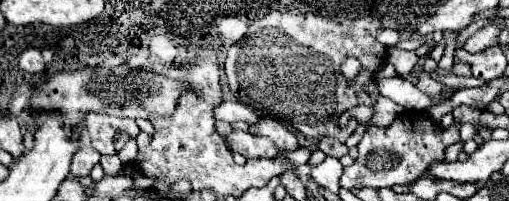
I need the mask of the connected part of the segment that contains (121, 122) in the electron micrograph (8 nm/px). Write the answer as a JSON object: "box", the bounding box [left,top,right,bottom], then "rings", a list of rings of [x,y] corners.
{"box":[85,112,139,154],"rings":[[[89,112],[85,116],[85,128],[89,132],[91,146],[101,154],[115,154],[113,138],[115,138],[117,130],[127,132],[129,136],[139,134],[139,126],[135,124],[135,120],[115,118],[115,116],[107,116],[101,112]]]}

